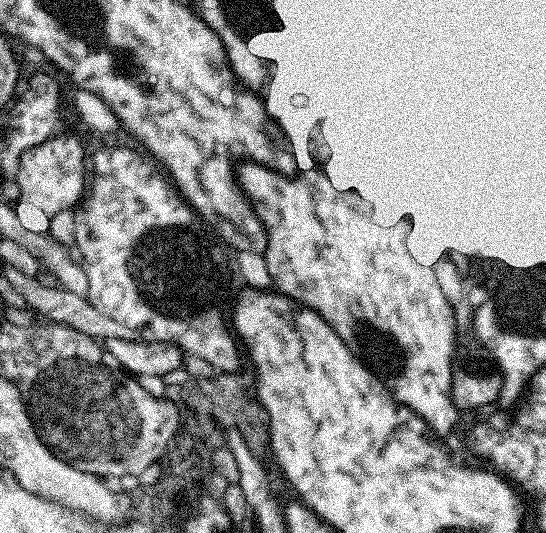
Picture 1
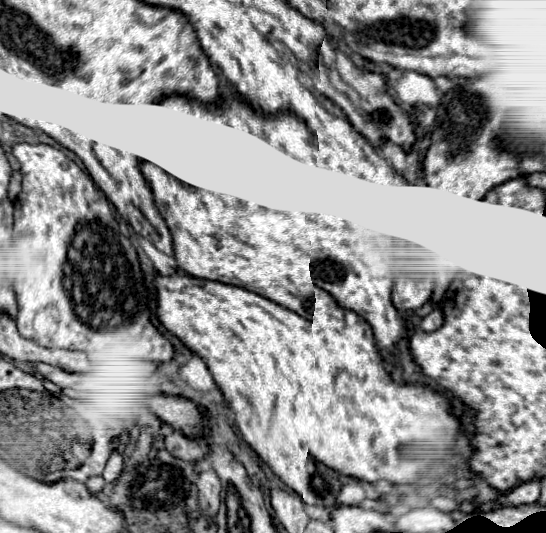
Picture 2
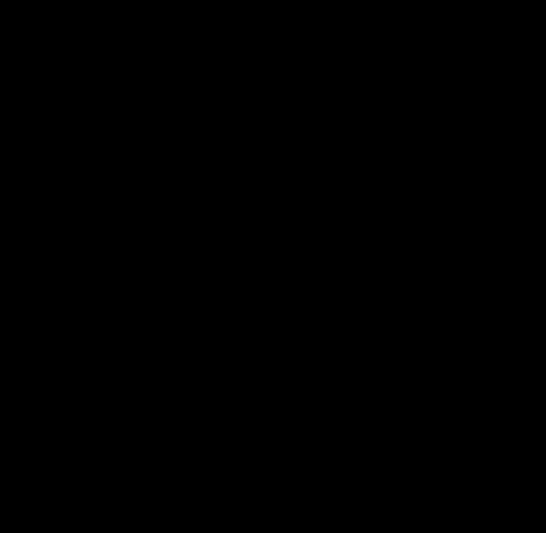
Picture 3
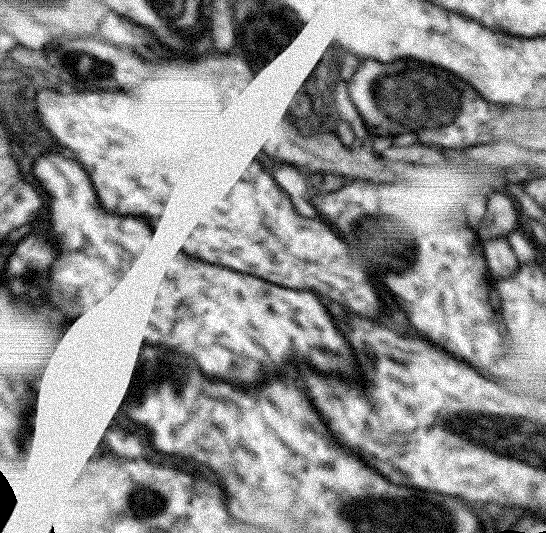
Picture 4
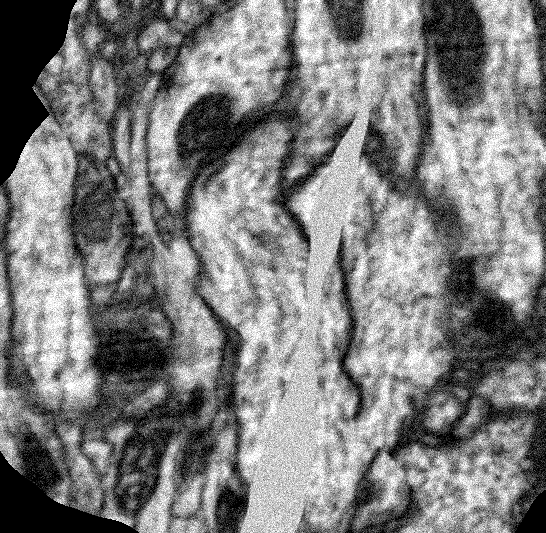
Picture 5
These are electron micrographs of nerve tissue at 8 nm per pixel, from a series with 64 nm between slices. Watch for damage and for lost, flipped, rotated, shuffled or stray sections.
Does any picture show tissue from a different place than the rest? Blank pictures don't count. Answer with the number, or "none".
none

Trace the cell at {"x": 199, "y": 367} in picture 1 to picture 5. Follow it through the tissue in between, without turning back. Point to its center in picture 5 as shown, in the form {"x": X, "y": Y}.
{"x": 158, "y": 209}

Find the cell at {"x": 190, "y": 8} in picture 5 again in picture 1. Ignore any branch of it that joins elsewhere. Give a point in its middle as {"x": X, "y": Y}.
{"x": 62, "y": 226}

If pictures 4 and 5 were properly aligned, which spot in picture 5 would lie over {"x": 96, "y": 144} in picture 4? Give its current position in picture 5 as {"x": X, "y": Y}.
{"x": 339, "y": 479}

